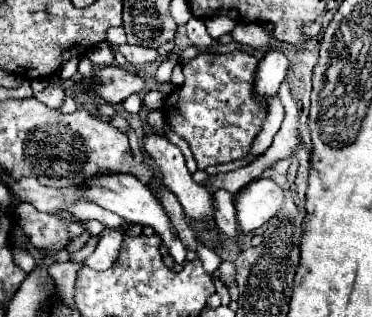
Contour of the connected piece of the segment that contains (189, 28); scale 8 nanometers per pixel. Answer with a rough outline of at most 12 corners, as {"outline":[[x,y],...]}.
{"outline":[[192,17],[185,28],[194,46],[213,48],[218,42],[206,32],[202,19]]}

